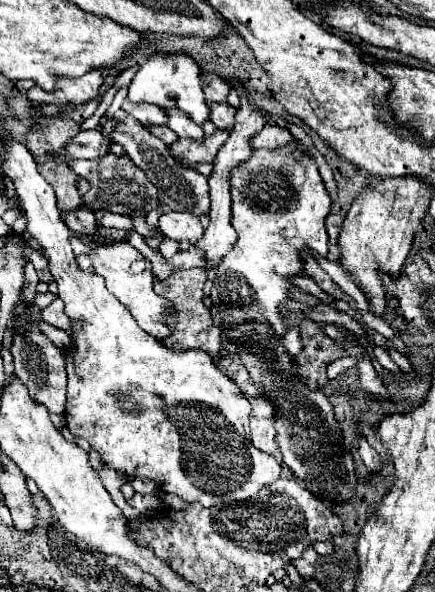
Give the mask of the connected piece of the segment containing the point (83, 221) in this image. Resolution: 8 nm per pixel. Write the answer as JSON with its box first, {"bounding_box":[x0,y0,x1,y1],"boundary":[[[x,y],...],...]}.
{"bounding_box":[65,206,99,236],"boundary":[[[83,206],[77,212],[71,212],[65,218],[65,224],[69,226],[69,230],[77,236],[95,236],[99,230],[99,220],[91,210],[83,212]]]}

